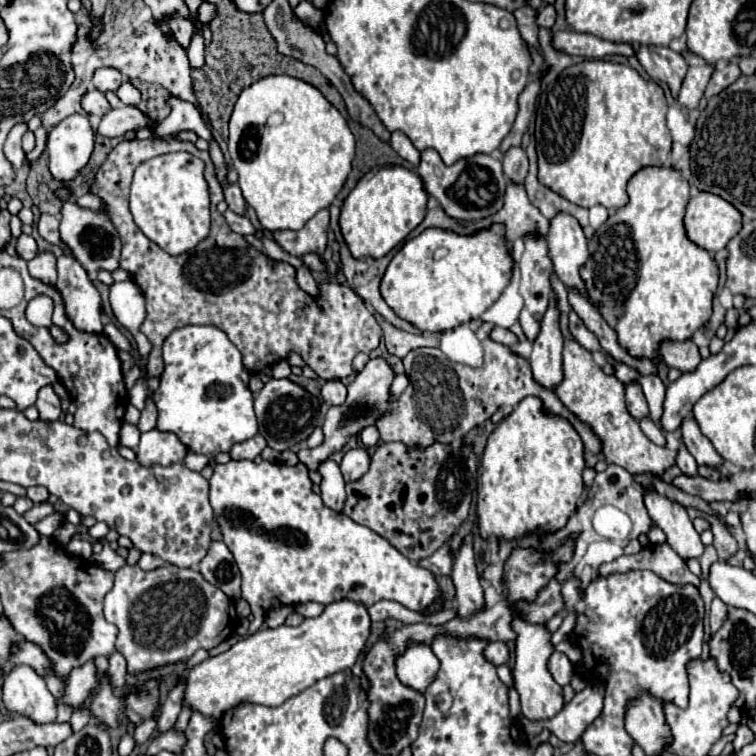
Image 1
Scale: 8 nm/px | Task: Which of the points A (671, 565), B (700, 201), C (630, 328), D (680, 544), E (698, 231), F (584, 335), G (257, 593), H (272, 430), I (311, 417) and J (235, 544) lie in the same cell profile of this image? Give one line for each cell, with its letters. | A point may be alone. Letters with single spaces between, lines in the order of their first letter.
A
B E
C
D
F
G J
H I

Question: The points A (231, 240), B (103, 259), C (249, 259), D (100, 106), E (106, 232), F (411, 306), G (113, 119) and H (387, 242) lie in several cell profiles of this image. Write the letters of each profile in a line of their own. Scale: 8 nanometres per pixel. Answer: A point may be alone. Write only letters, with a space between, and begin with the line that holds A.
A C
B E
D
F
G
H

